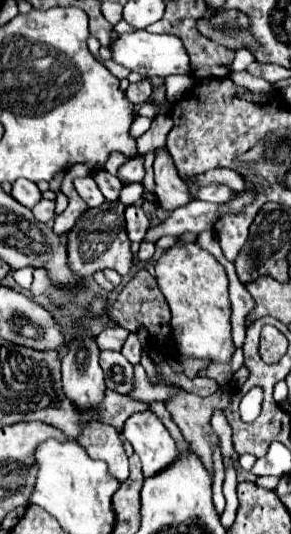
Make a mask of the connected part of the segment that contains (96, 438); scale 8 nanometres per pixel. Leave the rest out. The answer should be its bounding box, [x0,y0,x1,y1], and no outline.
[74,419,128,483]

